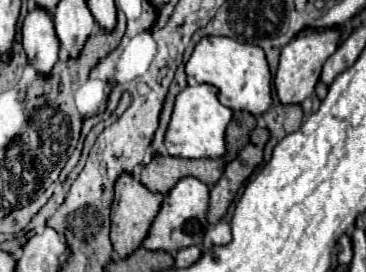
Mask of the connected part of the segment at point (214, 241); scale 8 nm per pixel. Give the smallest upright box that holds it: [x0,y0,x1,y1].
[204,221,232,249]

